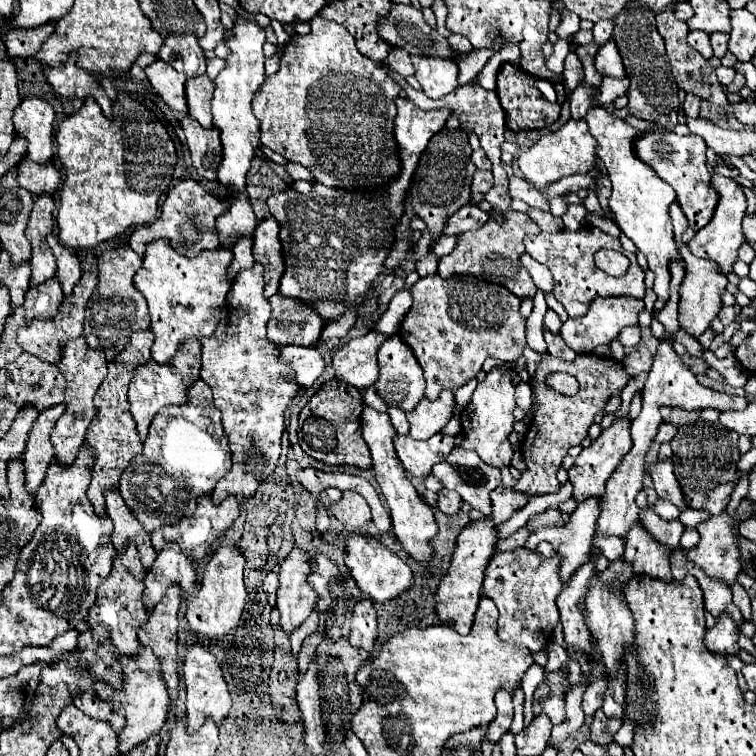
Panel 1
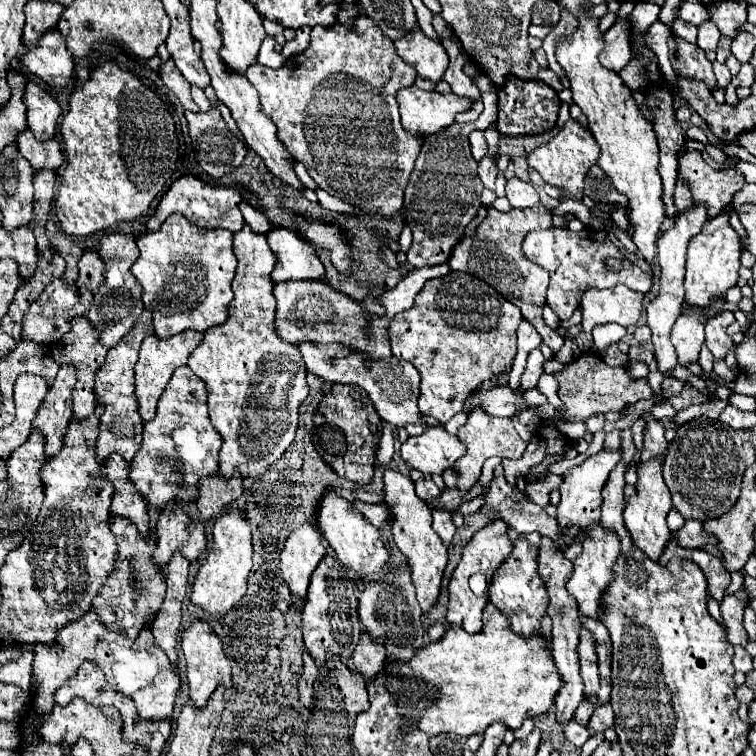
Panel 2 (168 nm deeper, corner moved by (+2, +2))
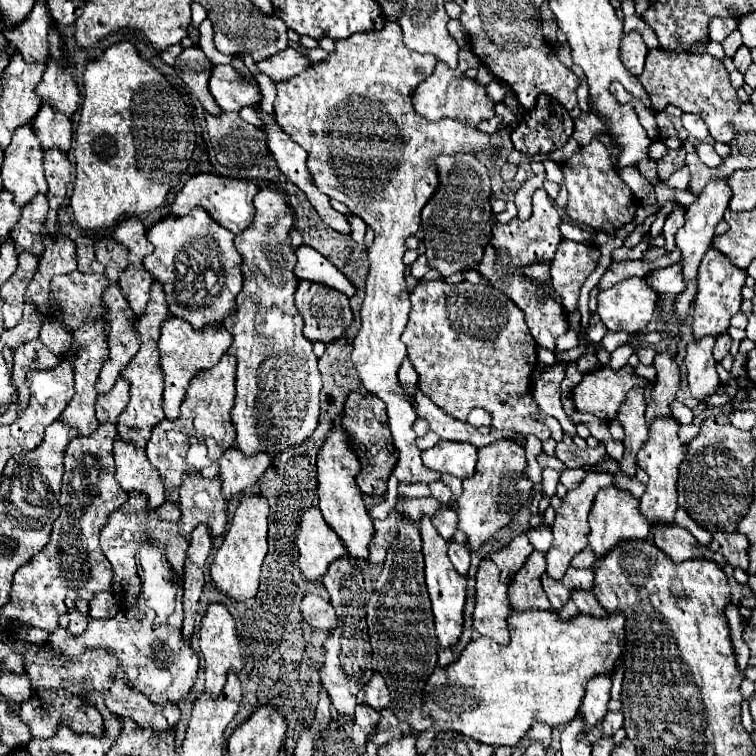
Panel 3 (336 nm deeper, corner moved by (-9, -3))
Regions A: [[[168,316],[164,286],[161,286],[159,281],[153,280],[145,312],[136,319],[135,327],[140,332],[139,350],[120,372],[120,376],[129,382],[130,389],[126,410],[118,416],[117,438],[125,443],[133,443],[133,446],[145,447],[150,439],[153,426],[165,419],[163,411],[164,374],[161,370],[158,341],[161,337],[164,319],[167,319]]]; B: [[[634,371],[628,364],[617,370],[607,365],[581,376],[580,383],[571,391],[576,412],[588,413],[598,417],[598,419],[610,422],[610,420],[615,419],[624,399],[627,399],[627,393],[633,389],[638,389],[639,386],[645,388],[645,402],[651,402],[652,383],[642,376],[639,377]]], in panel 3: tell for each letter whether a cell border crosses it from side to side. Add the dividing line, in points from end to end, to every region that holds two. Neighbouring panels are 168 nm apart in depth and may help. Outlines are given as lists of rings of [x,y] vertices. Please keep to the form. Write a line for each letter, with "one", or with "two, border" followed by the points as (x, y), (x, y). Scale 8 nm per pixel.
A: one
B: one

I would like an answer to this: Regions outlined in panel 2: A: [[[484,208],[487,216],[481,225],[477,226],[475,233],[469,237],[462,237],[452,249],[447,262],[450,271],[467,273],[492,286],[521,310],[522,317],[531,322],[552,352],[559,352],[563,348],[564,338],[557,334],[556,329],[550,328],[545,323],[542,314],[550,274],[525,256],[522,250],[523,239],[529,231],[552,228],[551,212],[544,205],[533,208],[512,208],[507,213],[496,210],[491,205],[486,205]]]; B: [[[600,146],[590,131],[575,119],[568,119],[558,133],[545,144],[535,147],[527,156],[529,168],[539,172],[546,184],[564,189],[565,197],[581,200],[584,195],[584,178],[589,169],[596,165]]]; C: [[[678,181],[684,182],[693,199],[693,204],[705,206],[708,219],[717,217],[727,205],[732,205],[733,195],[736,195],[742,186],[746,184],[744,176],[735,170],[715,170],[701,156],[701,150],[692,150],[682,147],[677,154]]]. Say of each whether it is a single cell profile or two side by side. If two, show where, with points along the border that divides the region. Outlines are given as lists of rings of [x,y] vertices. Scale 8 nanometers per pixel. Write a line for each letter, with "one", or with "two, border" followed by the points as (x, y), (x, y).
A: one
B: one
C: one

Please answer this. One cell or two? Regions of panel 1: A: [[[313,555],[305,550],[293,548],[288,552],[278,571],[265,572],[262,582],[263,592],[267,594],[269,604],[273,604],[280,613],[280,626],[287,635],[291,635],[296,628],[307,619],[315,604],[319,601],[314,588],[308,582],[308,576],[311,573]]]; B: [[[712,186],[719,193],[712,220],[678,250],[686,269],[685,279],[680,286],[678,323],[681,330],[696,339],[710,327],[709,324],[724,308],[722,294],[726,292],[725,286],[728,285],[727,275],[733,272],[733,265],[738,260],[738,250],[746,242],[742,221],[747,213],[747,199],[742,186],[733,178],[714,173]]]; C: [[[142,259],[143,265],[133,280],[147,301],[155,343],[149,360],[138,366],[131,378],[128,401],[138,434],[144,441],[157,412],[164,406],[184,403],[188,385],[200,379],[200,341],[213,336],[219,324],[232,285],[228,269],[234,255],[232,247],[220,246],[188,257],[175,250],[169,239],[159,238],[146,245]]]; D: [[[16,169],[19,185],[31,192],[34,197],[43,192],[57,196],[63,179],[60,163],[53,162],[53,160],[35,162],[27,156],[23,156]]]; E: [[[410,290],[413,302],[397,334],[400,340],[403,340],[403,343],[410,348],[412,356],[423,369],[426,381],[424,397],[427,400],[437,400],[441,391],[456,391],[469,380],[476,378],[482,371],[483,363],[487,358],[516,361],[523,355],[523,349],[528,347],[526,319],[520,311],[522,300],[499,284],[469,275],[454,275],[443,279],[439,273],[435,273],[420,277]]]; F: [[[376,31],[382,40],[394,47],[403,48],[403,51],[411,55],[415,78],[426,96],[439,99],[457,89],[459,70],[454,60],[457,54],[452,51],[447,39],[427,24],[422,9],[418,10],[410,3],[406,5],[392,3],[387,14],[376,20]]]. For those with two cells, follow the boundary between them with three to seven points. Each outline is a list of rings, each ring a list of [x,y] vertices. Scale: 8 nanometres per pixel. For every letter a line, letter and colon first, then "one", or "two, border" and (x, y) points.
A: two, border (276, 571), (275, 573), (280, 583), (276, 590), (276, 606)
B: two, border (688, 244), (688, 249), (694, 255), (708, 258), (715, 268), (726, 276)
C: two, border (200, 340), (184, 339), (173, 355), (163, 363), (150, 358)
D: one
E: one
F: two, border (411, 55), (420, 54), (453, 58)

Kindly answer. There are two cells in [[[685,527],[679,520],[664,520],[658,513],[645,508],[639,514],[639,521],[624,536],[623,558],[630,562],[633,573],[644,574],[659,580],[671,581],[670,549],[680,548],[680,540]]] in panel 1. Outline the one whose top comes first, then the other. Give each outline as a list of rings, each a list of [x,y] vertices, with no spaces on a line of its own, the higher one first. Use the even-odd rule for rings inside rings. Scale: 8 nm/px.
[[[645,508],[639,514],[639,522],[655,540],[670,549],[680,548],[680,540],[685,527],[679,520],[664,520],[658,513]]]
[[[639,521],[624,536],[623,558],[630,562],[633,573],[671,581],[670,548],[655,540]]]

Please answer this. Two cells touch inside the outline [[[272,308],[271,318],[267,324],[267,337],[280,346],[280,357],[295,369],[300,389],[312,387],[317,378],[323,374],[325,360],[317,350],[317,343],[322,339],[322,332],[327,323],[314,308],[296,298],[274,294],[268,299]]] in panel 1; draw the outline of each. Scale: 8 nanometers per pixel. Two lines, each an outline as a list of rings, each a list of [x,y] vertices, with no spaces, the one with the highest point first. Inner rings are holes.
[[[274,294],[268,299],[272,308],[267,337],[280,347],[314,346],[322,339],[327,323],[314,308],[296,298]]]
[[[316,345],[280,347],[280,357],[295,369],[300,389],[312,387],[326,366],[324,357],[318,352]]]

